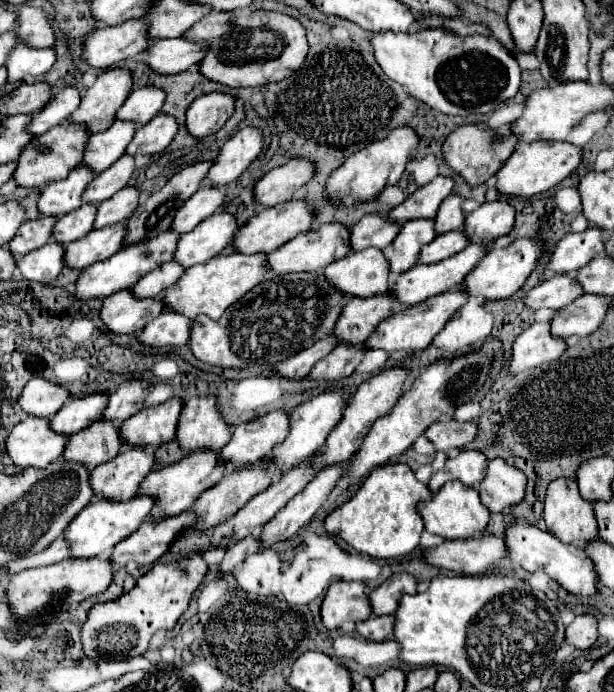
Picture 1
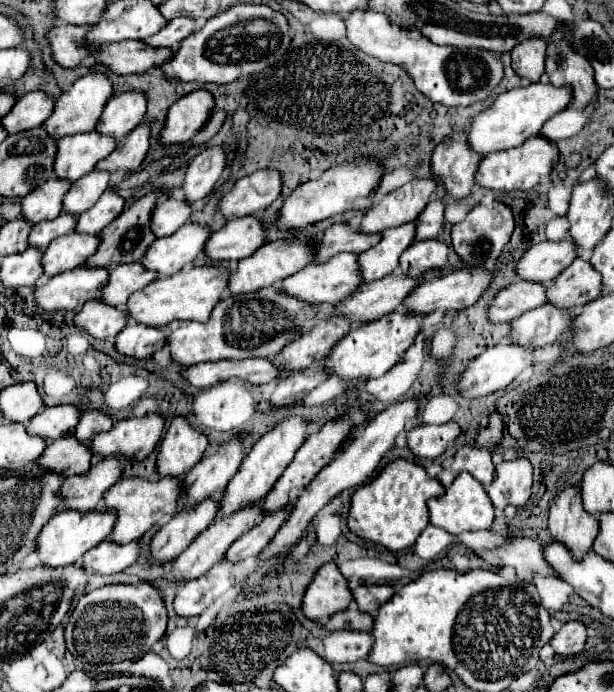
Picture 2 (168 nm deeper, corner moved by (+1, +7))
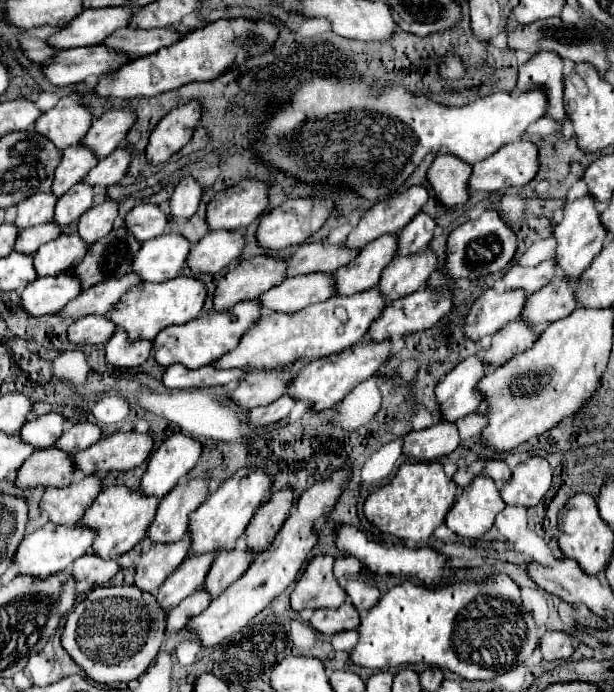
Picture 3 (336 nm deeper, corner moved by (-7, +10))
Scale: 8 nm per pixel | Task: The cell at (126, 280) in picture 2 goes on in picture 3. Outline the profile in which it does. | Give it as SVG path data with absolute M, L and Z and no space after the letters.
M130 272L118 278L110 278L100 282L98 286L92 286L90 290L82 292L78 298L74 298L72 302L66 304L64 310L58 312L60 318L82 318L88 314L106 314L110 312L110 308L114 306L114 302L118 302L118 298L134 284L140 284L142 280Z

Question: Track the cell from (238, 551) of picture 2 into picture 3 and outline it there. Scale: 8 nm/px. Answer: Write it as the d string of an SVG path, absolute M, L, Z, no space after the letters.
M230 550L230 552L220 552L202 584L202 590L210 594L210 598L218 598L222 590L226 590L232 582L236 582L250 566L252 554L248 550Z

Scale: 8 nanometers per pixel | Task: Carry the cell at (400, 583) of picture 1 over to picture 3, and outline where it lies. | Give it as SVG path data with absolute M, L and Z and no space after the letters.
M362 580L346 582L344 592L346 592L348 600L354 604L354 608L358 612L370 610L378 602L378 598L380 598L380 590L374 588L372 584L368 584L368 582L362 582Z

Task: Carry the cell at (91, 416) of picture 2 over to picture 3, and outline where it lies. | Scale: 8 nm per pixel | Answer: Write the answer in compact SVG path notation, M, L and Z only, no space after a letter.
M80 422L80 424L66 428L54 446L64 450L66 454L76 454L80 450L86 450L94 442L98 442L100 436L102 436L102 430L96 424Z

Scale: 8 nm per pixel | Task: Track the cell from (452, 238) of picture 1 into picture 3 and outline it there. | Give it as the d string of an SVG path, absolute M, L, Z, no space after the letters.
M430 250L418 252L414 256L398 256L394 258L380 276L380 294L394 302L398 298L404 298L416 290L420 290L430 274L434 272L438 260L436 254Z

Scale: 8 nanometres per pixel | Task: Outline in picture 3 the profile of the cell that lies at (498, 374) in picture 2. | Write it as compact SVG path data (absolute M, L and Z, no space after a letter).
M470 356L460 362L442 382L438 382L434 394L440 408L440 418L446 422L458 422L474 412L482 398L476 384L486 374L486 366L478 356Z

